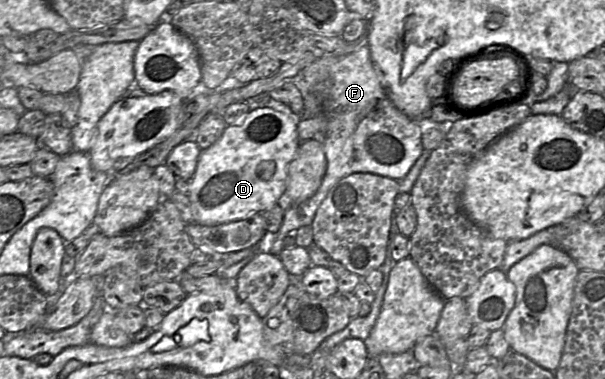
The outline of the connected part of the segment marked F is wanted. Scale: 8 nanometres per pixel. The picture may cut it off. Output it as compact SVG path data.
M364 43L360 49L343 56L325 55L317 58L294 77L294 84L301 91L303 98L307 93L318 94L327 110L327 128L325 138L321 142L327 168L318 191L310 199L299 205L292 205L284 211L282 224L270 247L276 250L283 249L283 238L288 233L294 233L300 227L312 224L316 211L326 198L328 191L340 179L353 173L372 173L402 180L424 151L423 133L418 120L413 120L398 110L388 97L372 62L367 43Z

